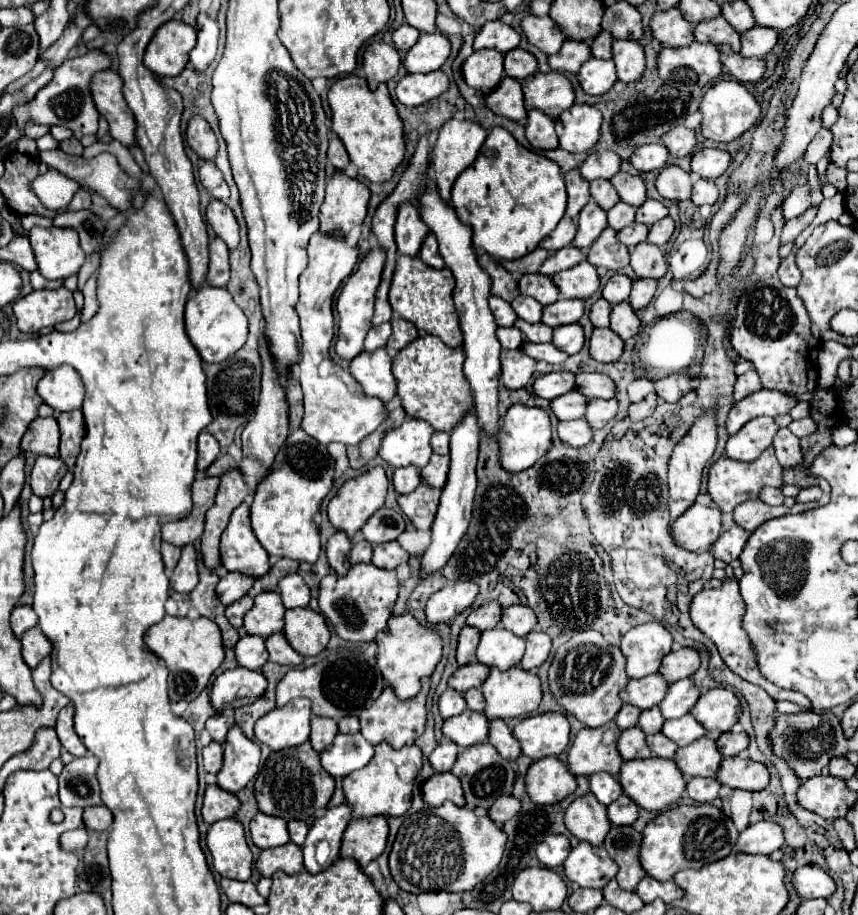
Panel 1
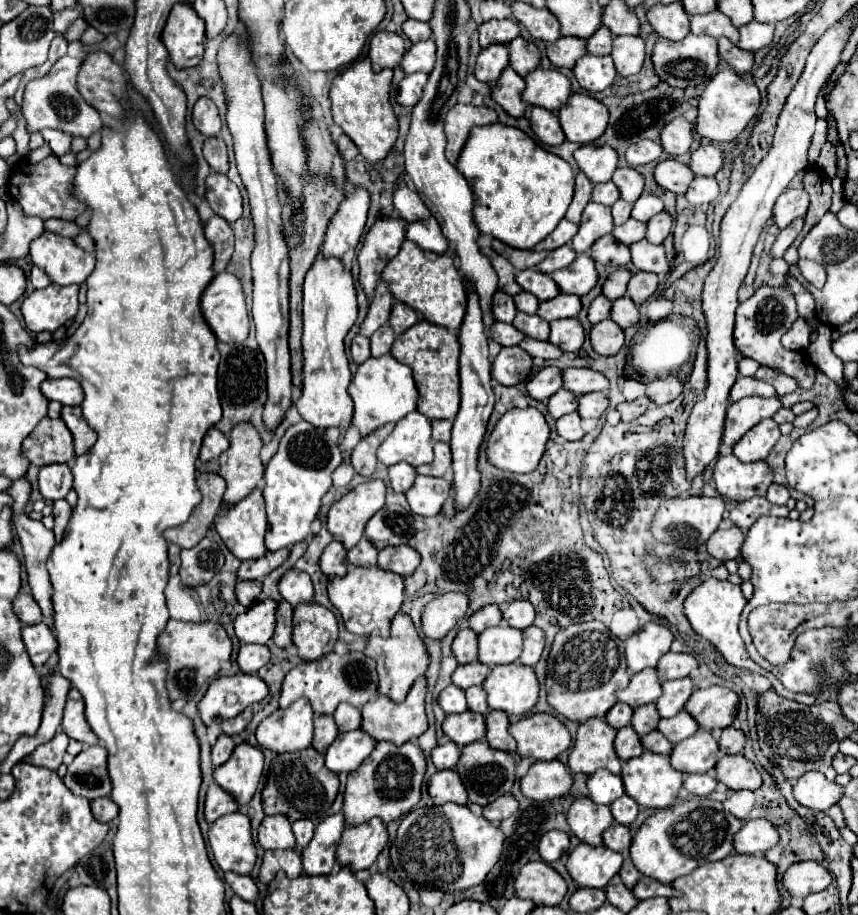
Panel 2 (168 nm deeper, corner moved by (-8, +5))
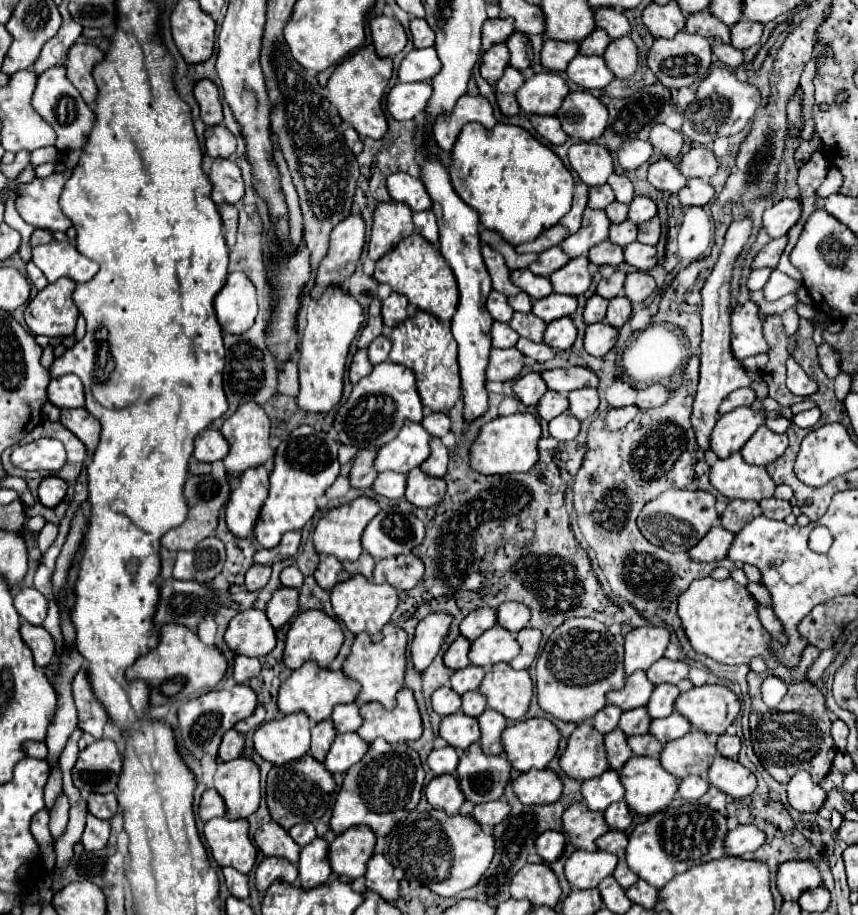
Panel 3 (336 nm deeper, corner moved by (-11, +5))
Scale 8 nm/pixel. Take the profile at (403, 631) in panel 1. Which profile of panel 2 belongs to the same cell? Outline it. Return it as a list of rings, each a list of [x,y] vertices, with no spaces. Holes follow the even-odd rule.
[[[398,612],[392,620],[392,630],[390,630],[390,638],[382,638],[380,632],[372,632],[368,638],[368,648],[364,650],[366,656],[370,656],[372,660],[376,660],[378,664],[378,674],[380,674],[380,684],[378,684],[378,692],[392,698],[394,702],[404,700],[404,696],[410,692],[412,684],[416,682],[416,678],[424,676],[430,664],[430,654],[426,650],[424,640],[420,638],[418,630],[412,624],[412,618],[404,616],[404,612]]]

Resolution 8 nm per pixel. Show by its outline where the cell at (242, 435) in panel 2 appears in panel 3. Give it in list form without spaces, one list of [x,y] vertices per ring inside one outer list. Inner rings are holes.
[[[239,404],[237,412],[223,422],[221,434],[229,442],[229,454],[223,460],[223,464],[233,478],[239,478],[239,474],[251,466],[265,464],[273,456],[273,450],[269,448],[269,418],[259,404]]]

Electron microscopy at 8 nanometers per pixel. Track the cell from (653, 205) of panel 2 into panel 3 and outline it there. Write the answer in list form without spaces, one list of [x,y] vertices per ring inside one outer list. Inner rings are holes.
[[[635,196],[633,202],[629,204],[629,220],[633,224],[641,224],[641,222],[647,222],[651,220],[653,216],[657,216],[657,206],[651,198],[647,196]]]

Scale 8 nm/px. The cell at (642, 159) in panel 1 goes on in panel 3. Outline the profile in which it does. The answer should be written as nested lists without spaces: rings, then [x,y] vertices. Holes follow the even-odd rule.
[[[631,140],[627,144],[621,144],[617,150],[617,160],[623,170],[635,170],[641,164],[645,164],[653,154],[653,148],[649,142]]]

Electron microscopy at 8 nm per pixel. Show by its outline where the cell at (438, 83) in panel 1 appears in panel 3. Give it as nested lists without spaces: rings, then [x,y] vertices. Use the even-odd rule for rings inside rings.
[[[425,82],[395,84],[387,94],[387,112],[395,120],[413,120],[423,114],[427,100],[431,98],[431,86]]]

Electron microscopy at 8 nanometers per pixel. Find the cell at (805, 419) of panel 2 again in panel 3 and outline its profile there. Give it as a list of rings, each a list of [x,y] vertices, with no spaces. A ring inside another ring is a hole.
[[[815,406],[815,408],[807,410],[807,412],[797,414],[797,416],[793,418],[793,424],[797,424],[799,428],[813,428],[813,426],[819,422],[819,418],[821,418],[821,412],[819,412],[819,408]]]

